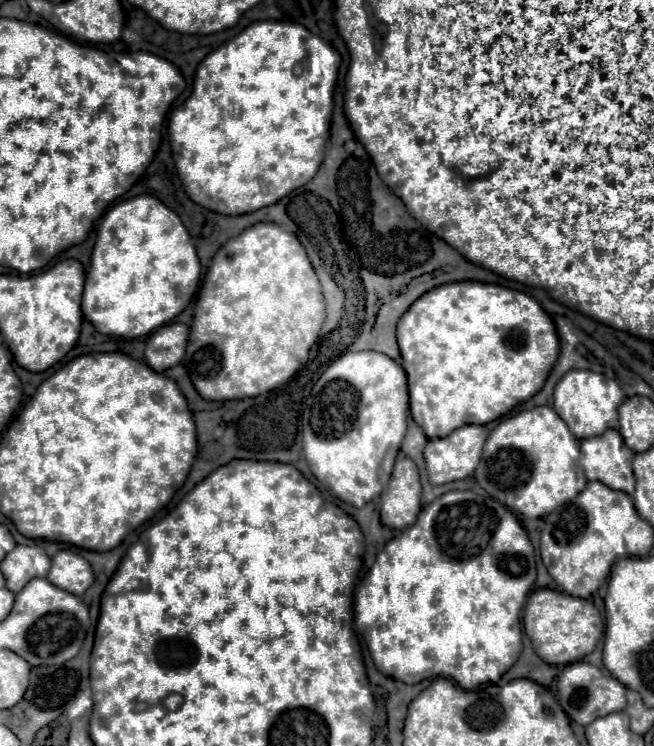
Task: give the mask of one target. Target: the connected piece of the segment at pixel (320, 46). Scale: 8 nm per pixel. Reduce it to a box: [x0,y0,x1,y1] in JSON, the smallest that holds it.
[168,19,340,215]

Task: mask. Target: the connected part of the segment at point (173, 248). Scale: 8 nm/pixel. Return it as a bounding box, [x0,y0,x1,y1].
[82,195,201,337]

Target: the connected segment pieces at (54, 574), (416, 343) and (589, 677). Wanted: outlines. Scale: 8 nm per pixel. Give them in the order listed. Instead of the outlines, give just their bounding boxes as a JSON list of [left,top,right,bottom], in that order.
[[48,551,94,595],[398,281,558,439],[558,661,626,725]]

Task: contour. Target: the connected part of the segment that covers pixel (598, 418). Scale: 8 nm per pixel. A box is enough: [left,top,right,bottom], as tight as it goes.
[554,369,624,439]

